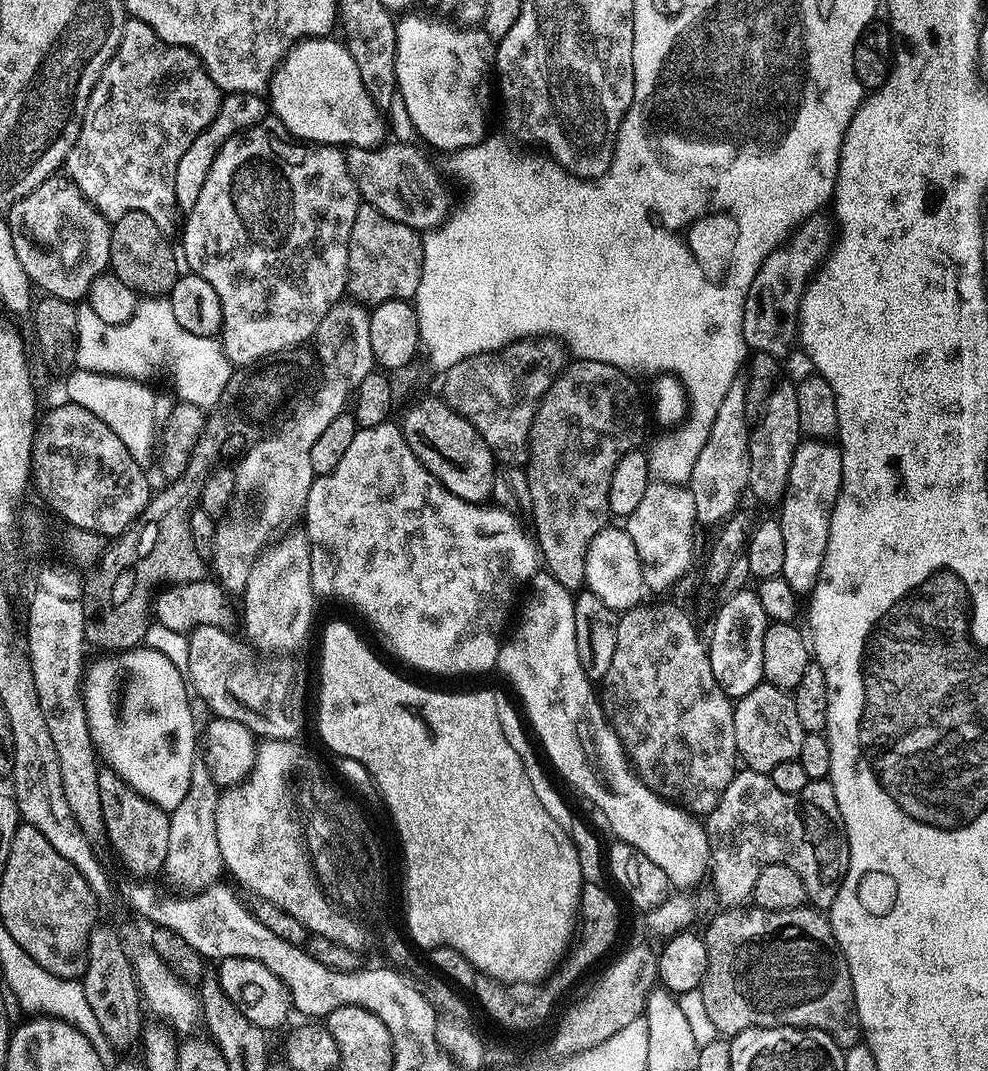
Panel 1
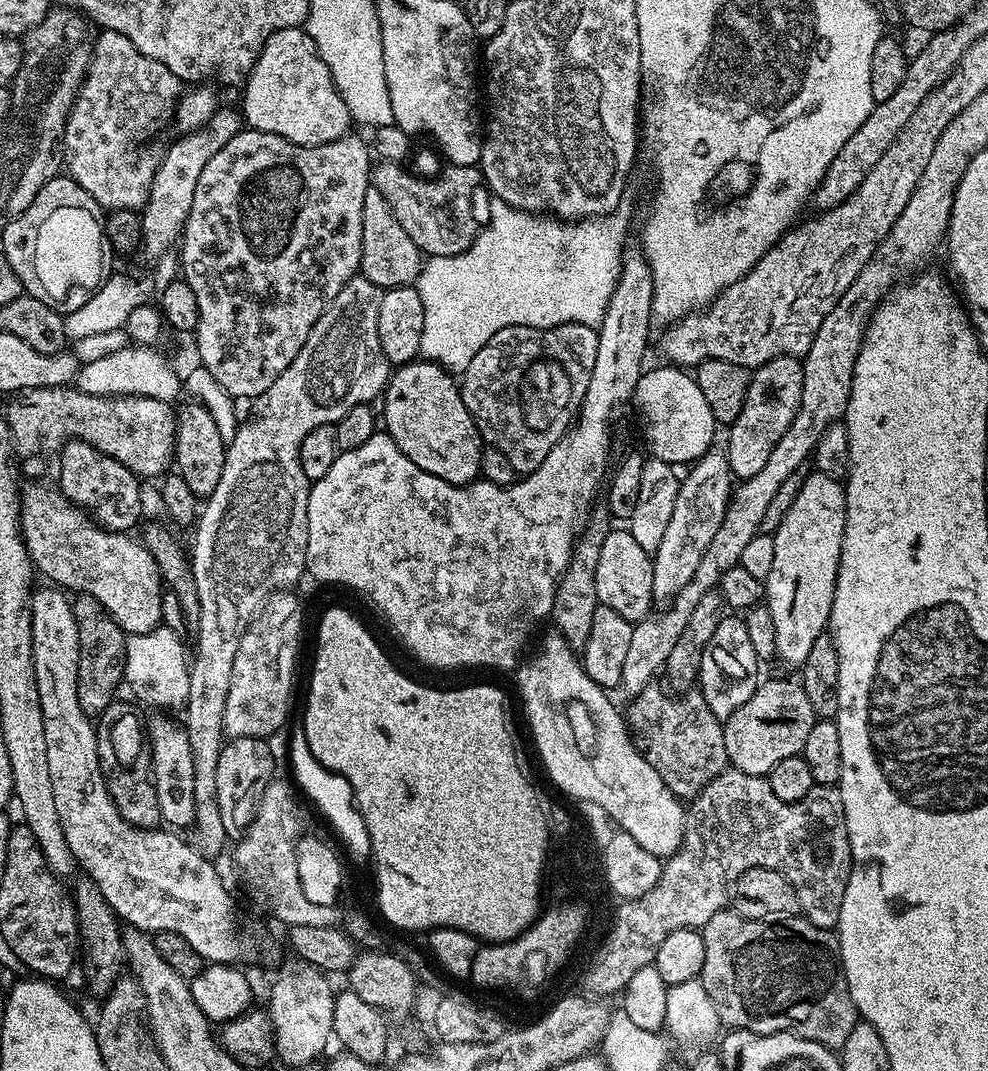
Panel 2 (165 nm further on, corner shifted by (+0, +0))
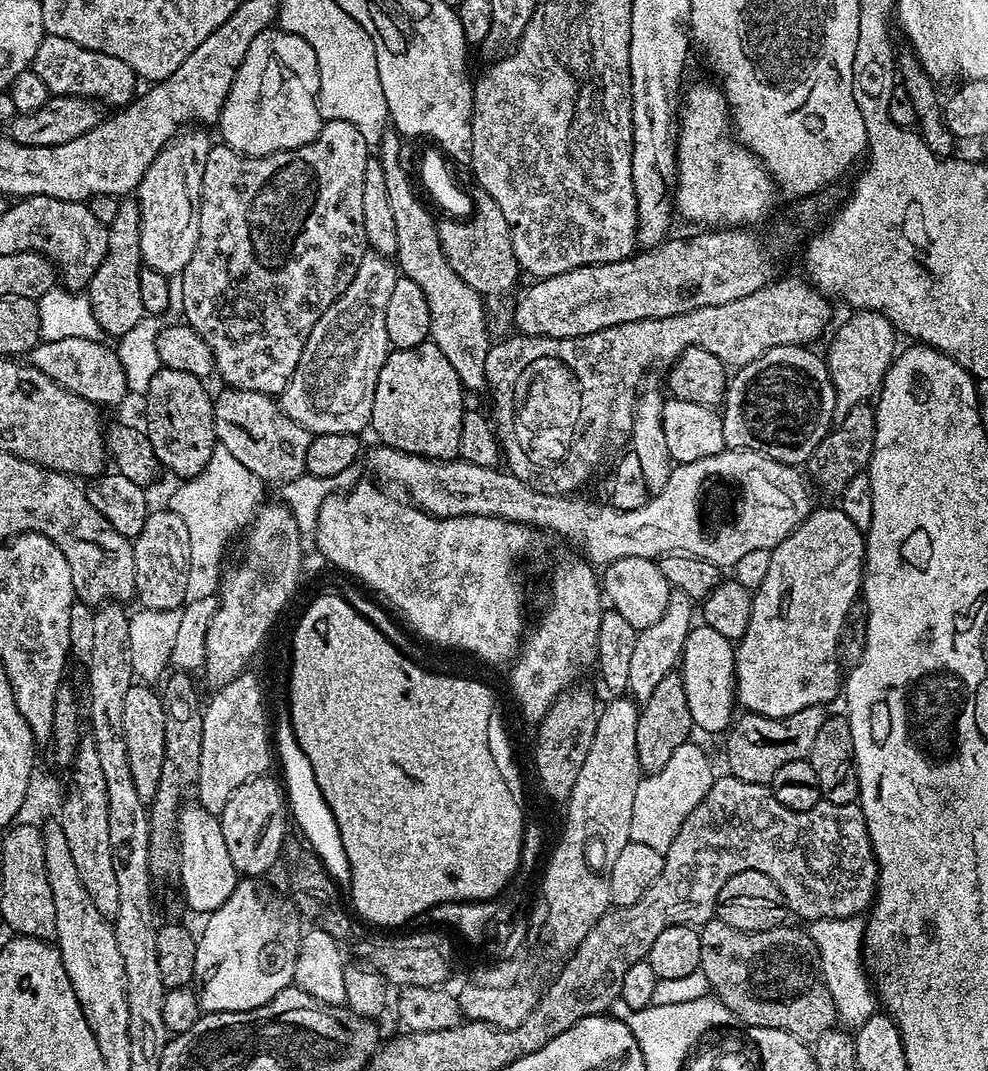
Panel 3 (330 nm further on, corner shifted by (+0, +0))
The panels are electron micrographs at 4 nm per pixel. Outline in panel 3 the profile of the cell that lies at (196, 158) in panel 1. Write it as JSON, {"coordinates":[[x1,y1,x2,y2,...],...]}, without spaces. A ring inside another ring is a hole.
{"coordinates":[[132,198,120,200,118,214,112,224,107,225,108,249,106,258,102,258,102,266,88,283,86,297,92,305,94,318,104,334,119,338,126,334,145,316,142,306,142,289,138,287,138,278,142,267,139,250,140,205]]}

